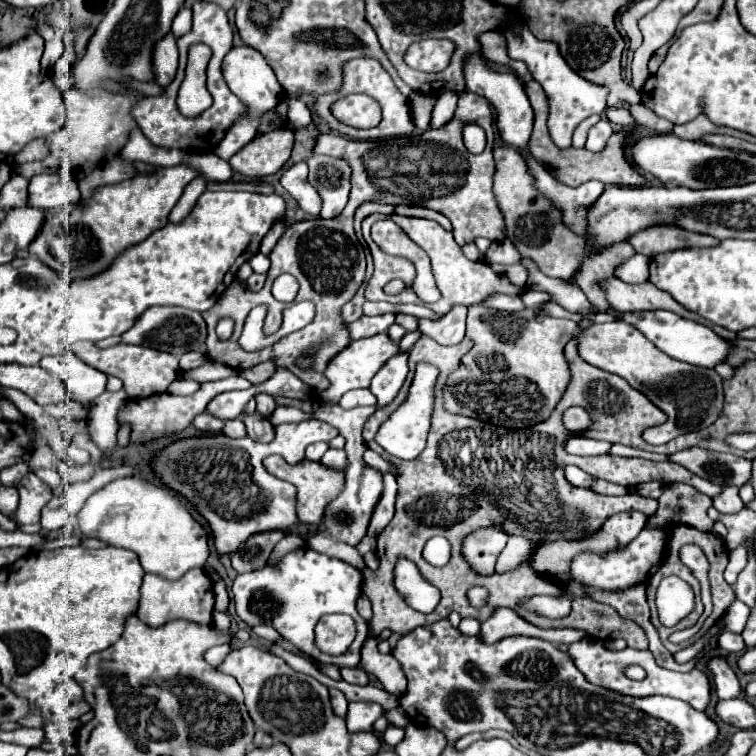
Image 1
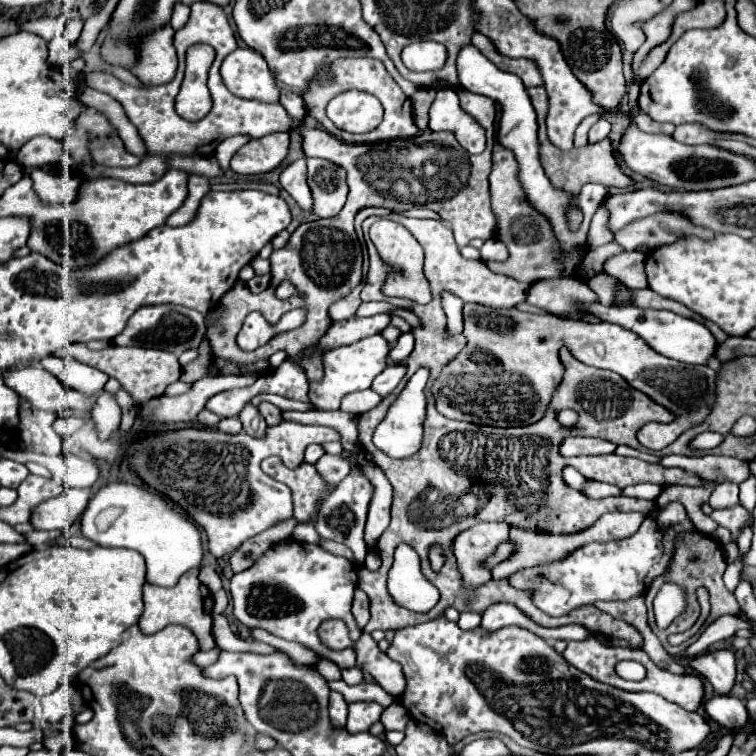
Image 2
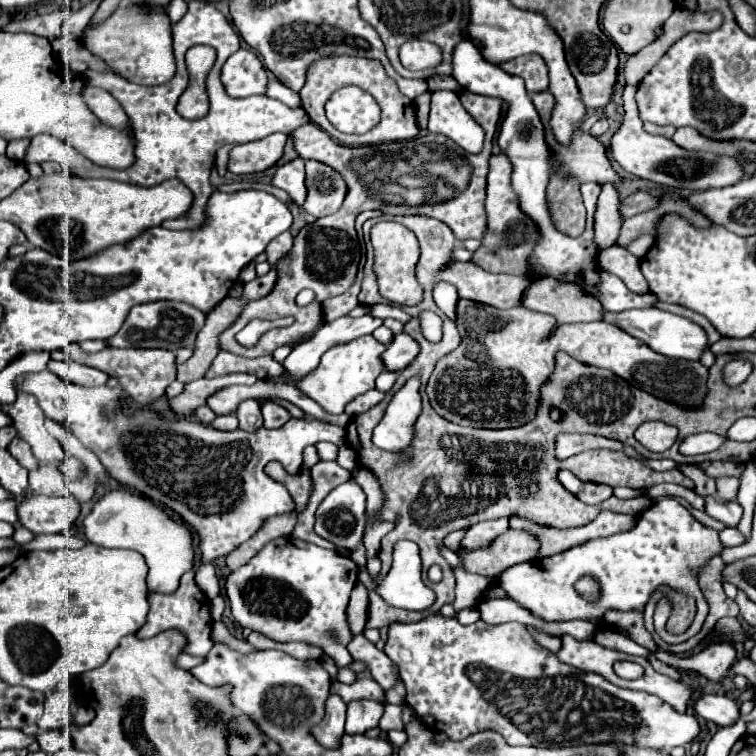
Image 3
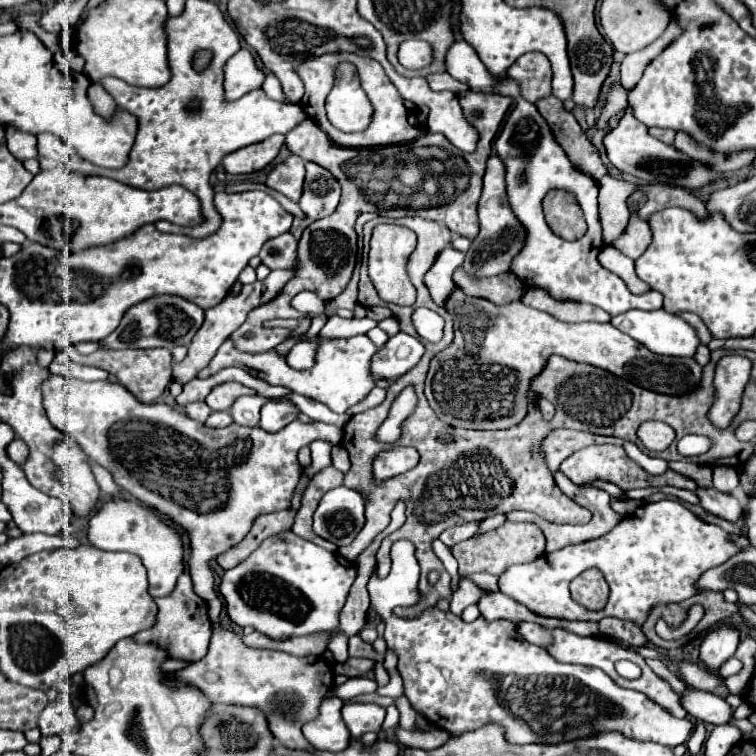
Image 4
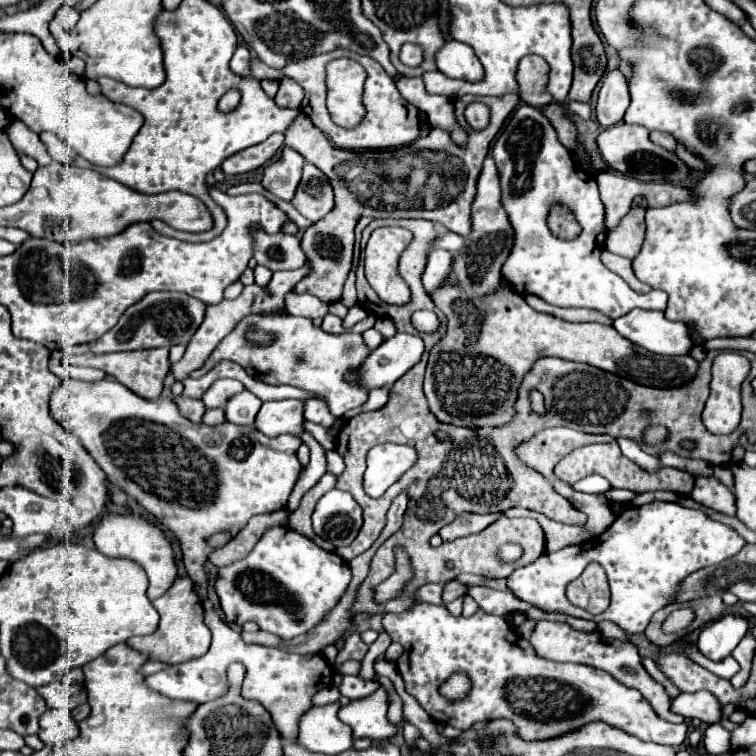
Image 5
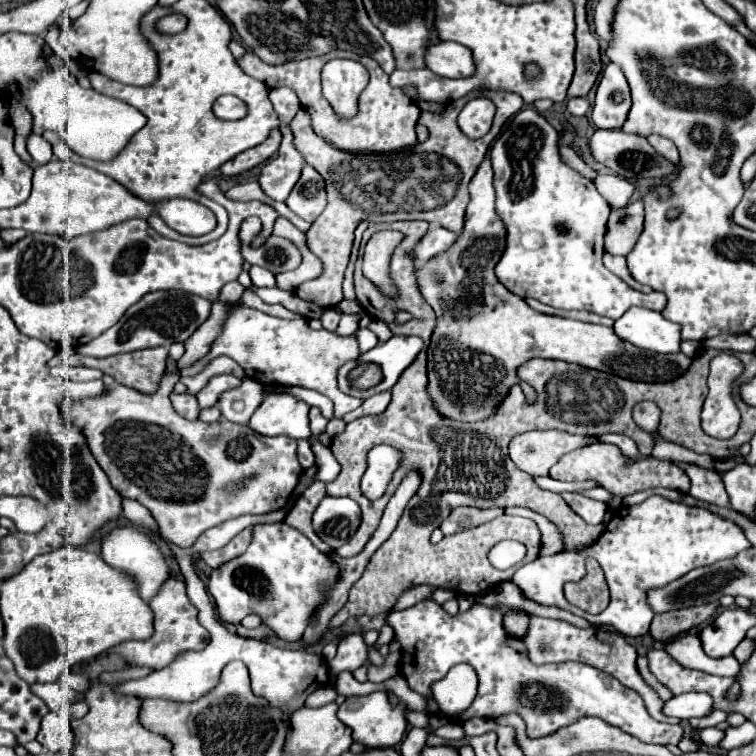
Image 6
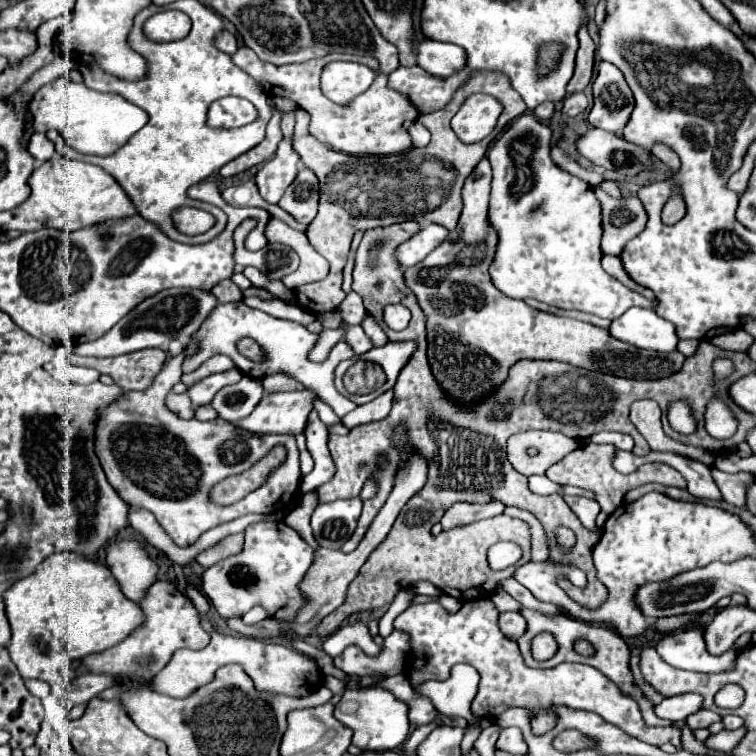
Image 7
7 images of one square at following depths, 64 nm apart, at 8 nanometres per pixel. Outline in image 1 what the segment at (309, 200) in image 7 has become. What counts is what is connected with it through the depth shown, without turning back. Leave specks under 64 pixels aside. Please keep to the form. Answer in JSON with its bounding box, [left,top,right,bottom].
[308,154,352,218]

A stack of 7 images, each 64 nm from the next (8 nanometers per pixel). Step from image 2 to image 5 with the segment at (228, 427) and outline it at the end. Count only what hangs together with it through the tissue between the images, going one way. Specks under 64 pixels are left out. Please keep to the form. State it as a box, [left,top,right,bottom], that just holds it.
[202,408,226,426]

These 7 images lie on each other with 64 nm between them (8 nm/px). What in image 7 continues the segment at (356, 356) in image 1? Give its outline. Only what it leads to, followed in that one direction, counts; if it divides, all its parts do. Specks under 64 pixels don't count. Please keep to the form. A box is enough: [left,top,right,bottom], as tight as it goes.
[182,302,356,418]

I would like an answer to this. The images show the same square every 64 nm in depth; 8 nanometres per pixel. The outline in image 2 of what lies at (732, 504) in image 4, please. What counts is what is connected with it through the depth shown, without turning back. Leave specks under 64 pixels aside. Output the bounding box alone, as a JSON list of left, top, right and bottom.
[712,506,754,542]

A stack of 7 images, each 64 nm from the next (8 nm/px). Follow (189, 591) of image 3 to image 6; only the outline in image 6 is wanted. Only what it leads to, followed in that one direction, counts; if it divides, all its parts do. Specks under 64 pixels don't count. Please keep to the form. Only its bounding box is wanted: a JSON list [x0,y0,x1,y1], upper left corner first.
[110,578,210,670]

